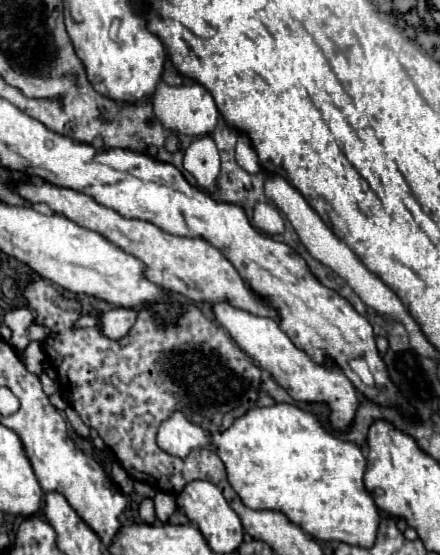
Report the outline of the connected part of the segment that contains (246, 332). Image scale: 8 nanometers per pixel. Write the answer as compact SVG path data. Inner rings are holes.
M226 302L214 304L214 316L216 320L228 330L228 334L236 340L236 344L266 372L272 374L272 378L296 400L296 402L318 402L328 404L330 416L328 422L332 430L336 432L348 432L352 426L352 420L356 418L360 400L356 394L356 388L352 382L342 374L336 372L336 368L320 368L318 364L312 364L304 352L300 352L290 338L280 330L280 326L270 318L260 318L250 312L238 310Z

